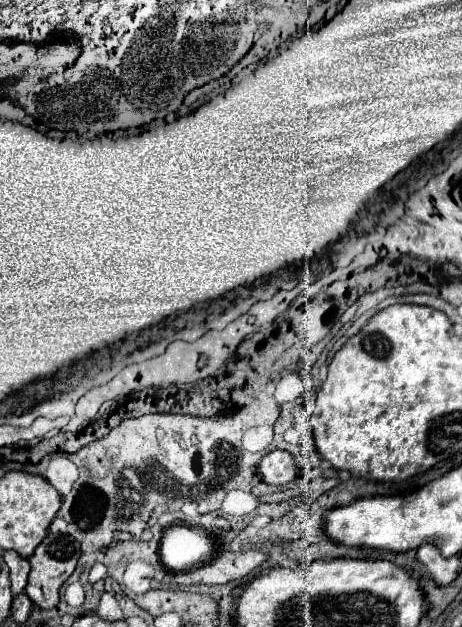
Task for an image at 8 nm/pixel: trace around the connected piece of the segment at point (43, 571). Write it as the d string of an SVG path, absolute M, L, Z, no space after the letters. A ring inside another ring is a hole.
M50 532L40 542L40 546L34 550L34 554L28 558L28 562L30 562L30 574L28 574L28 584L24 588L24 592L28 594L28 598L38 608L54 608L58 604L60 586L74 572L78 558L80 558L80 544L72 536L68 536L68 534L52 534Z

